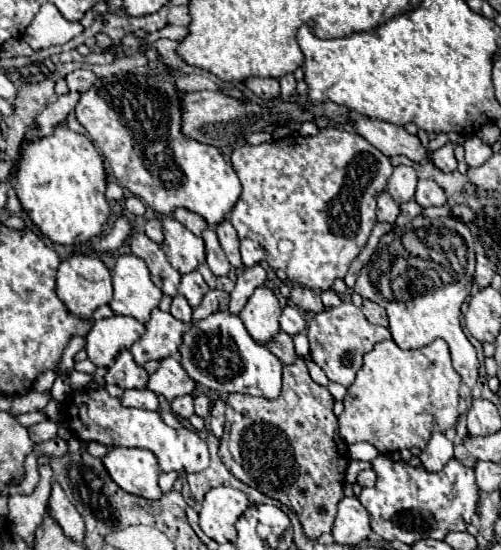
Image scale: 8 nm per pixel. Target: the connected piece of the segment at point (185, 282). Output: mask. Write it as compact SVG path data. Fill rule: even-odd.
M193 271L193 273L187 273L181 277L181 285L179 285L179 295L183 295L189 305L195 309L199 305L199 301L203 299L203 295L209 291L207 283L203 281L201 273L199 271Z

